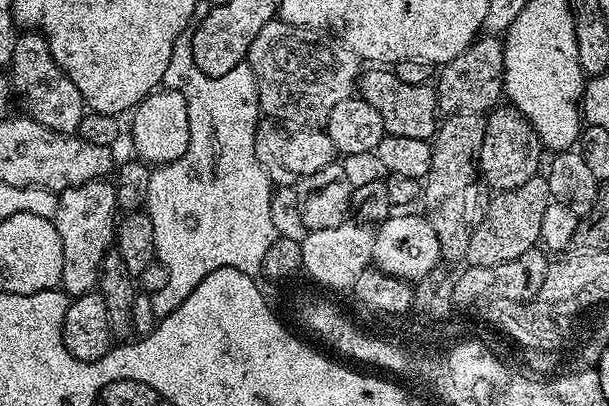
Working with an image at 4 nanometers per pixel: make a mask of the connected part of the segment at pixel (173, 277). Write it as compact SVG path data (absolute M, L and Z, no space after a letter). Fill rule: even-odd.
M185 31L173 46L173 58L163 75L168 89L180 92L188 108L188 148L175 161L158 165L149 178L149 194L145 211L153 222L153 242L158 263L163 263L167 281L159 293L151 296L153 314L162 318L173 314L189 294L213 270L236 268L251 274L262 269L265 250L273 246L275 227L269 218L269 202L273 185L255 153L255 135L261 119L259 95L253 70L245 62L224 76L207 76L191 57L191 32Z

